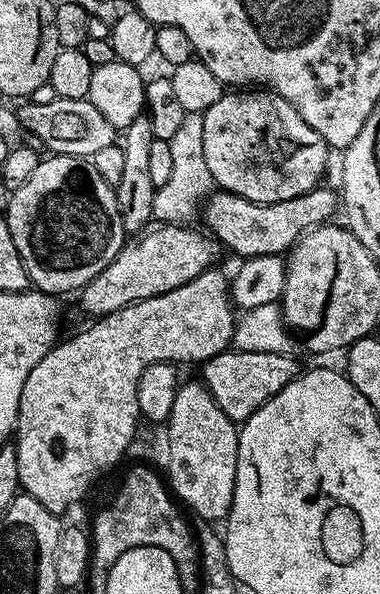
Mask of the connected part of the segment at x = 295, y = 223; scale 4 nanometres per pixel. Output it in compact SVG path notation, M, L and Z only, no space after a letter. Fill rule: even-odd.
M312 186L305 196L285 195L282 202L277 204L259 204L258 202L250 202L246 198L242 198L233 192L216 190L207 197L206 203L202 208L202 216L205 216L208 229L211 235L215 237L221 245L224 244L232 252L237 252L240 258L249 256L279 256L287 253L298 243L306 233L314 228L319 228L321 224L327 224L333 219L332 216L336 212L336 196L328 188L316 188L320 186Z

